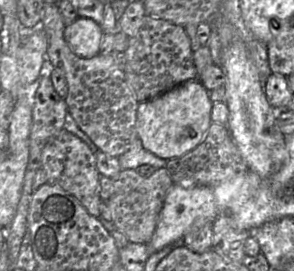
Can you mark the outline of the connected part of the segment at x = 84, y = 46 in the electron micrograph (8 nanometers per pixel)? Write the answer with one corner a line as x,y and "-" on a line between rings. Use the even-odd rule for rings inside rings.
78,17
64,30
69,48
81,58
92,58
99,54
103,34
99,24
84,17

